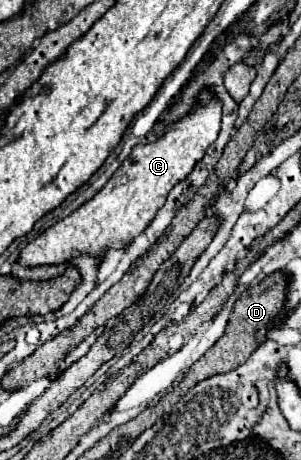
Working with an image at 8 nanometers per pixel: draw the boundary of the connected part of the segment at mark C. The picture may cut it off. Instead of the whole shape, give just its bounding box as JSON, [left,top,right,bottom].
[17,92,221,266]

